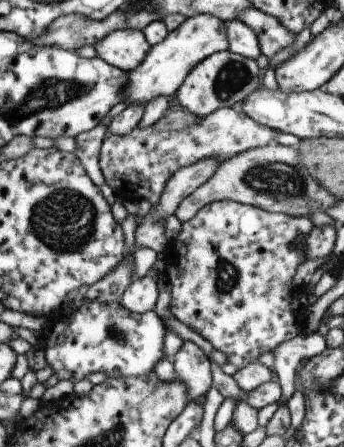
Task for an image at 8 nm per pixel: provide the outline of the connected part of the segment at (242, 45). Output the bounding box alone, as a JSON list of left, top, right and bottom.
[223,19,260,60]

